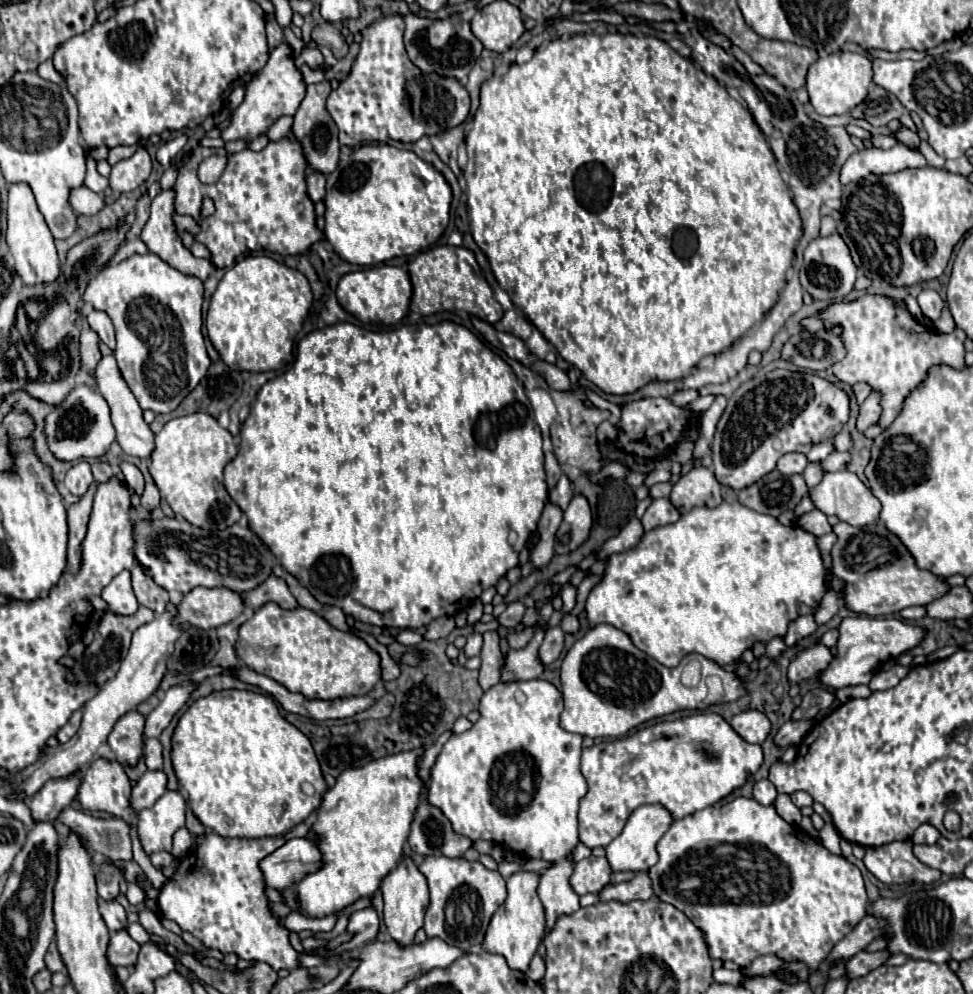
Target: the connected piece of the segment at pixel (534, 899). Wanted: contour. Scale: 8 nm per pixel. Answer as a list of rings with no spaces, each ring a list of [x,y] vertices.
[[[516,872],[506,880],[506,888],[508,888],[508,898],[504,900],[504,904],[494,912],[482,948],[486,952],[496,952],[502,954],[508,960],[508,966],[520,972],[528,970],[528,964],[532,960],[532,956],[536,954],[536,948],[544,936],[544,928],[546,928],[546,918],[544,918],[544,908],[542,902],[538,898],[538,874],[534,872]]]

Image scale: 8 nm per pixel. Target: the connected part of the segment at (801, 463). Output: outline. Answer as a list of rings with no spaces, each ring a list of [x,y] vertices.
[[[784,454],[778,460],[776,470],[780,470],[782,474],[800,474],[806,464],[808,464],[808,460],[804,454]]]

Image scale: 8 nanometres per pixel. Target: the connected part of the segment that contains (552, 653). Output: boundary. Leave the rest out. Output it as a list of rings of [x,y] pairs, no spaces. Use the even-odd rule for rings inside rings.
[[[554,626],[554,628],[548,628],[546,630],[546,636],[544,636],[544,642],[540,646],[540,660],[542,664],[552,664],[560,652],[562,652],[562,646],[564,646],[564,632],[560,626]]]

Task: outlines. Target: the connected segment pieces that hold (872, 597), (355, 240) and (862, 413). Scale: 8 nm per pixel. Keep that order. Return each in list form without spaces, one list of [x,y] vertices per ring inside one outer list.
[[[880,520],[862,528],[838,522],[834,534],[836,544],[832,546],[832,570],[834,576],[844,582],[844,606],[856,614],[884,616],[908,606],[924,606],[934,600],[934,596],[942,596],[948,588],[948,584],[932,572],[920,570],[898,536],[894,536]]]
[[[388,144],[362,146],[350,158],[340,160],[338,168],[328,174],[326,184],[326,224],[324,234],[334,252],[358,266],[376,266],[396,256],[410,256],[436,244],[450,220],[452,190],[444,176],[410,150],[398,150]]]
[[[878,392],[870,394],[860,406],[858,406],[858,418],[856,418],[856,428],[862,432],[866,430],[870,424],[874,424],[880,416],[880,400],[878,400]]]

